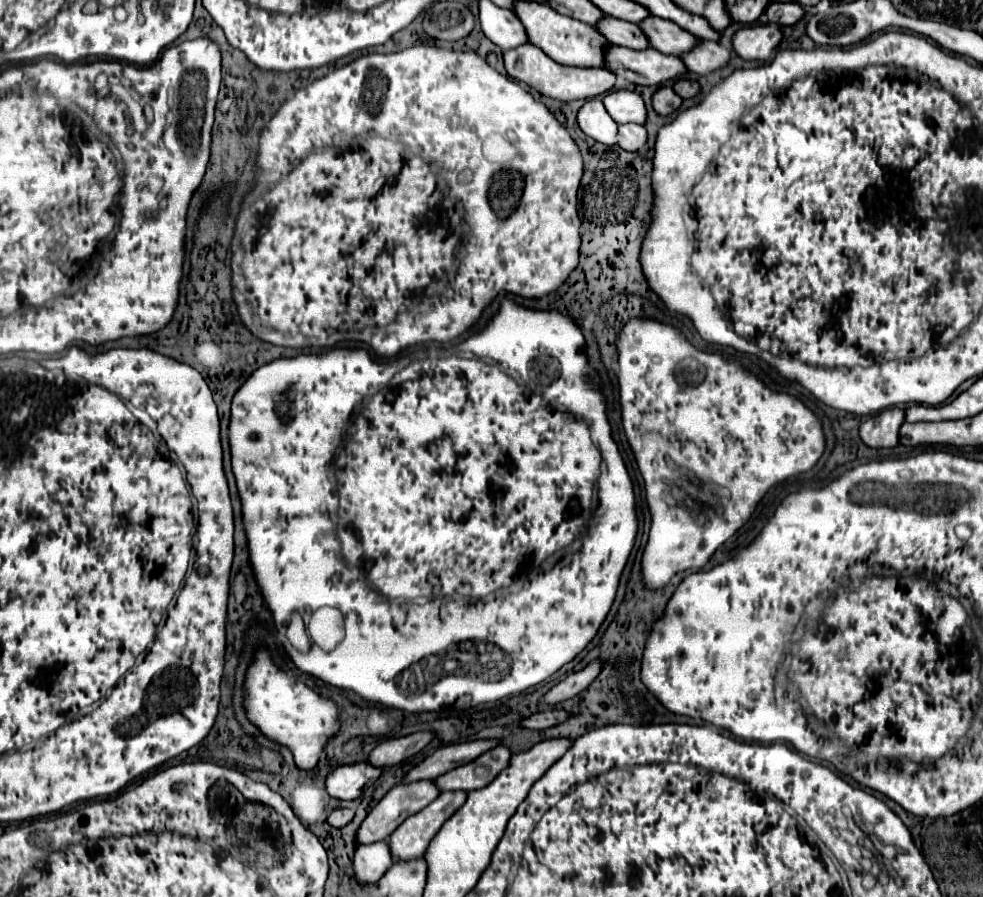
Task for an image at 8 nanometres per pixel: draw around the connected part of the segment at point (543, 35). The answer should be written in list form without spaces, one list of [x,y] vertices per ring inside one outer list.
[[[516,1],[514,13],[526,27],[530,43],[540,47],[548,57],[570,67],[604,67],[604,53],[610,43],[602,33],[598,33],[596,27],[584,25],[580,21],[572,21],[570,17],[556,13],[550,5],[544,3]]]

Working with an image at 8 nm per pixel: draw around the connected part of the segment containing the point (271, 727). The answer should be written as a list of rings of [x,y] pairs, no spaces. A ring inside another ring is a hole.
[[[260,645],[244,675],[244,713],[246,719],[270,741],[292,751],[298,769],[314,769],[332,735],[340,731],[340,707],[336,701],[318,695],[312,687],[296,681],[274,665],[266,645]]]

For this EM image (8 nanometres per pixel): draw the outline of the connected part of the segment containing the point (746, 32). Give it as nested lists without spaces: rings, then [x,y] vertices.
[[[754,23],[738,29],[732,39],[734,51],[746,61],[770,61],[782,41],[782,29],[774,23]]]

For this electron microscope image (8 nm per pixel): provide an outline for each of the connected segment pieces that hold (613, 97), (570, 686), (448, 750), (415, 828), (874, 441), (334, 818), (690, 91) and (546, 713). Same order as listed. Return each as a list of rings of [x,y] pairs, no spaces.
[[[628,89],[610,91],[604,97],[604,107],[620,125],[622,123],[638,123],[638,125],[646,123],[646,105],[642,97],[634,91],[628,91]]]
[[[596,659],[596,661],[590,661],[582,671],[570,673],[564,681],[560,681],[556,687],[552,687],[552,691],[548,691],[548,695],[544,697],[544,703],[554,705],[558,701],[564,701],[564,699],[570,699],[570,697],[582,693],[598,677],[600,669],[602,669],[602,659]]]
[[[480,739],[480,741],[466,741],[466,743],[458,743],[458,745],[440,747],[430,757],[426,757],[422,763],[418,763],[404,777],[402,783],[410,783],[410,781],[418,781],[418,779],[436,779],[436,777],[448,773],[450,769],[466,765],[468,761],[474,761],[482,753],[494,749],[496,745],[500,745],[500,739]]]
[[[442,791],[440,797],[436,801],[432,801],[432,805],[428,805],[426,809],[414,813],[412,817],[408,817],[388,839],[388,843],[392,847],[392,857],[406,861],[406,859],[416,859],[416,857],[424,855],[428,845],[430,845],[430,841],[434,839],[434,835],[444,825],[444,821],[450,819],[464,805],[466,797],[468,797],[468,791]]]
[[[886,409],[860,425],[860,439],[868,447],[896,447],[902,423],[904,409]]]
[[[336,809],[336,811],[330,813],[328,823],[332,827],[344,827],[344,825],[348,825],[352,821],[352,817],[354,817],[354,811],[352,809]]]
[[[678,79],[678,81],[674,81],[672,87],[682,99],[690,99],[700,93],[700,85],[696,81],[688,81],[688,79]]]
[[[542,709],[542,711],[534,713],[532,717],[524,719],[522,725],[528,727],[528,729],[548,729],[552,725],[566,721],[568,717],[570,717],[570,713],[564,711],[564,709]]]

